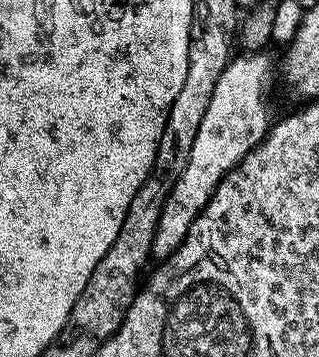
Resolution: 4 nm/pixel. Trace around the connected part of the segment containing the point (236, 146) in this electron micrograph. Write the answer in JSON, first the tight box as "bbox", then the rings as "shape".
{"bbox":[150,49,278,261],"shape":[[[264,49],[245,50],[242,55],[229,59],[222,77],[218,77],[214,97],[210,97],[210,105],[206,105],[206,117],[202,117],[202,125],[198,125],[194,145],[190,148],[190,161],[182,177],[178,177],[174,189],[170,189],[166,205],[162,205],[152,241],[150,255],[153,260],[163,261],[176,252],[217,185],[268,136],[274,122],[268,98],[272,95],[272,78],[277,78],[278,71],[274,59],[272,63],[267,53]]]}

